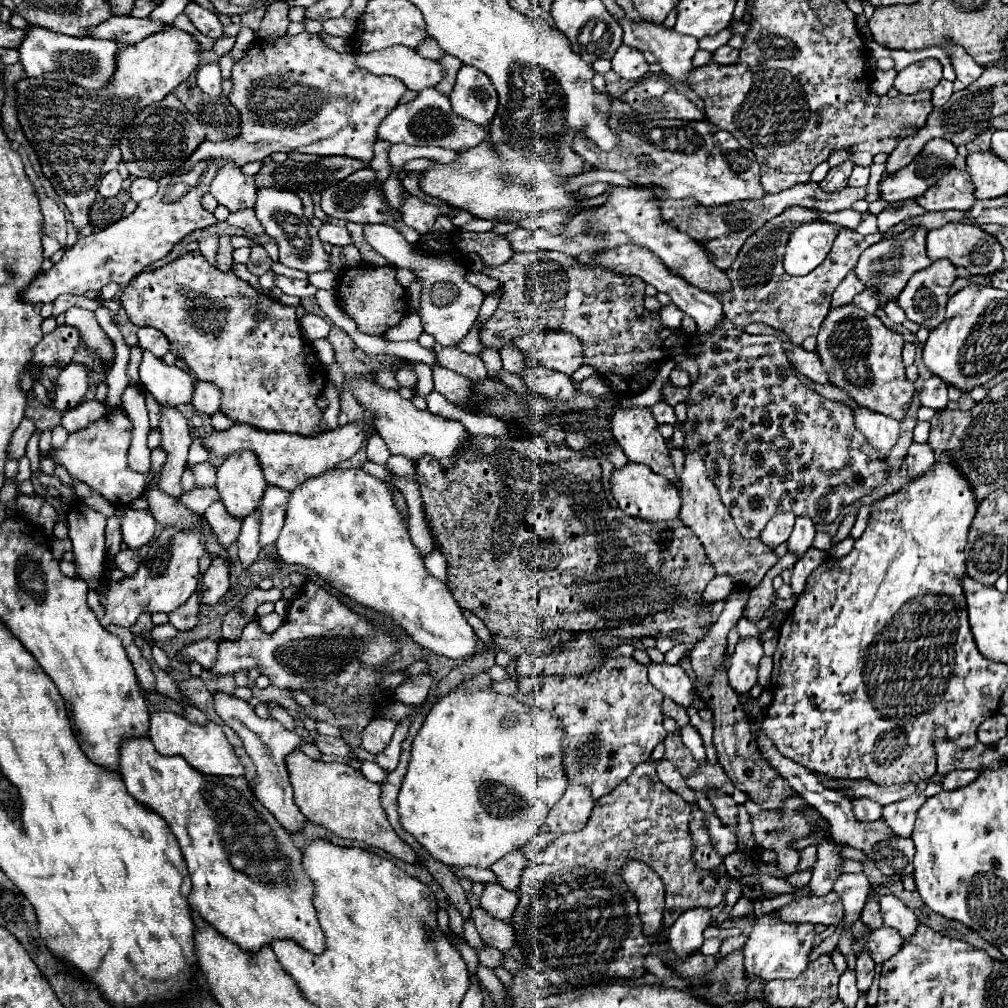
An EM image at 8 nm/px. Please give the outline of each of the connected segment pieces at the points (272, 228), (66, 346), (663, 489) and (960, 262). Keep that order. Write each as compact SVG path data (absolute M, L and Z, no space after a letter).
M263 188L257 192L257 202L255 202L255 214L265 228L265 232L277 242L279 246L279 262L303 270L307 274L311 272L323 272L329 268L329 254L325 254L323 244L319 242L317 228L309 224L309 218L305 218L301 198L291 192L291 190L271 190Z
M57 326L51 334L43 336L43 340L33 348L31 366L35 368L49 368L59 366L65 368L71 364L71 358L79 346L79 334L69 326Z
M625 464L621 470L613 470L611 478L611 494L617 500L619 508L635 518L643 518L643 520L651 520L651 522L661 522L661 520L671 520L675 516L679 516L679 508L681 508L681 496L679 496L679 488L673 486L669 480L665 480L659 474L653 474L651 468L647 468L645 464Z
M945 224L937 230L929 230L927 234L927 256L931 260L941 260L947 258L953 266L963 266L969 270L969 274L989 274L997 272L1003 264L1003 248L991 234L983 234L979 226L971 224Z

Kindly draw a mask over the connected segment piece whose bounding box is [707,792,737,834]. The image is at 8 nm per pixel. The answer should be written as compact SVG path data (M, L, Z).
M709 792L707 796L709 796L709 800L713 802L713 806L717 808L719 820L721 820L725 826L733 828L733 832L737 834L737 804L735 804L735 800L733 800L731 796L715 794L715 792Z

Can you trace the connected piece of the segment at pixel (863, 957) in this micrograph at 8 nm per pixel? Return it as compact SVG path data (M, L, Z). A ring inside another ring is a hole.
M859 954L857 958L857 966L855 966L855 974L857 974L857 988L861 994L867 994L873 976L875 976L875 962L871 962L869 954Z

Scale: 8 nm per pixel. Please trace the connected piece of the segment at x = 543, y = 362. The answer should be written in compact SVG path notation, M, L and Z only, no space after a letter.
M549 332L539 346L525 352L525 362L571 376L583 364L583 344L567 332Z

